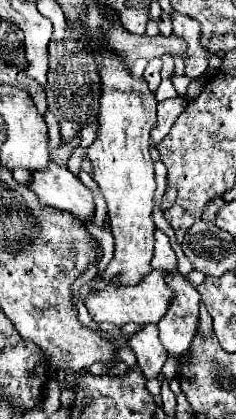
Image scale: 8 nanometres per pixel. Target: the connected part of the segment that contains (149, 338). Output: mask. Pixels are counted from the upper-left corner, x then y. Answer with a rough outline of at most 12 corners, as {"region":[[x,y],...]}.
{"region":[[156,324],[130,337],[142,373],[158,377],[168,357]]}

